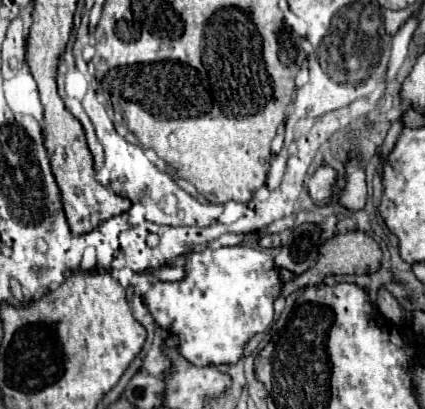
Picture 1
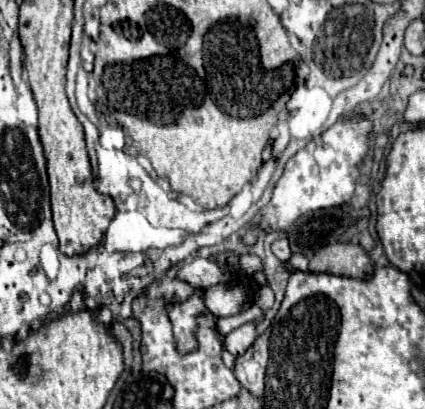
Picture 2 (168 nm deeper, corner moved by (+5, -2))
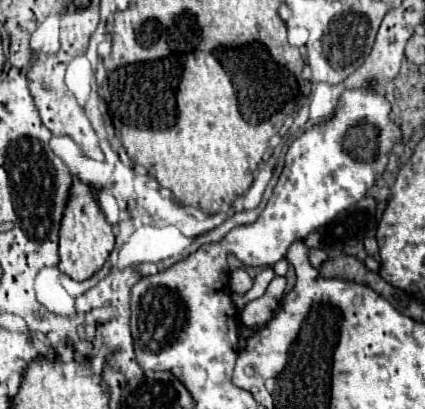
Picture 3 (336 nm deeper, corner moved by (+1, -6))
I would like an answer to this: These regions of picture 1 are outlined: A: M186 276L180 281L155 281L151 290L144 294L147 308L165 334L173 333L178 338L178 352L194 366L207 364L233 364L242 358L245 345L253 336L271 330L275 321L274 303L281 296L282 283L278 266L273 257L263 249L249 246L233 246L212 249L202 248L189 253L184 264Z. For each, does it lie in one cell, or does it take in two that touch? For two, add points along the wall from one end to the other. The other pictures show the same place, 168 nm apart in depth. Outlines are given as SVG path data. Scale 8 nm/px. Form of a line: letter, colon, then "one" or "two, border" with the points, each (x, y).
A: one

